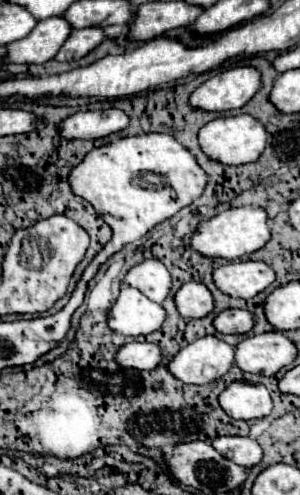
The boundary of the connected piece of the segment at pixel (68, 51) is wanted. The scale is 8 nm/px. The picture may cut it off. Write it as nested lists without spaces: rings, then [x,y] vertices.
[[[80,28],[70,34],[70,38],[64,42],[60,52],[54,56],[58,62],[74,62],[84,56],[88,56],[94,48],[98,48],[104,42],[106,34],[102,28]]]

